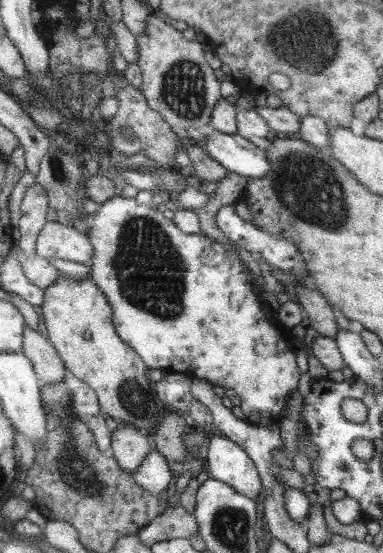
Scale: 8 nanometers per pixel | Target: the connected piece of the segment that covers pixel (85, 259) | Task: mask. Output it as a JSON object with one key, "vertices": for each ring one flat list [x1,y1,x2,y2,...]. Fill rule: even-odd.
{"vertices":[[48,221,36,240,36,254,90,265,94,248,87,234,58,221]]}

